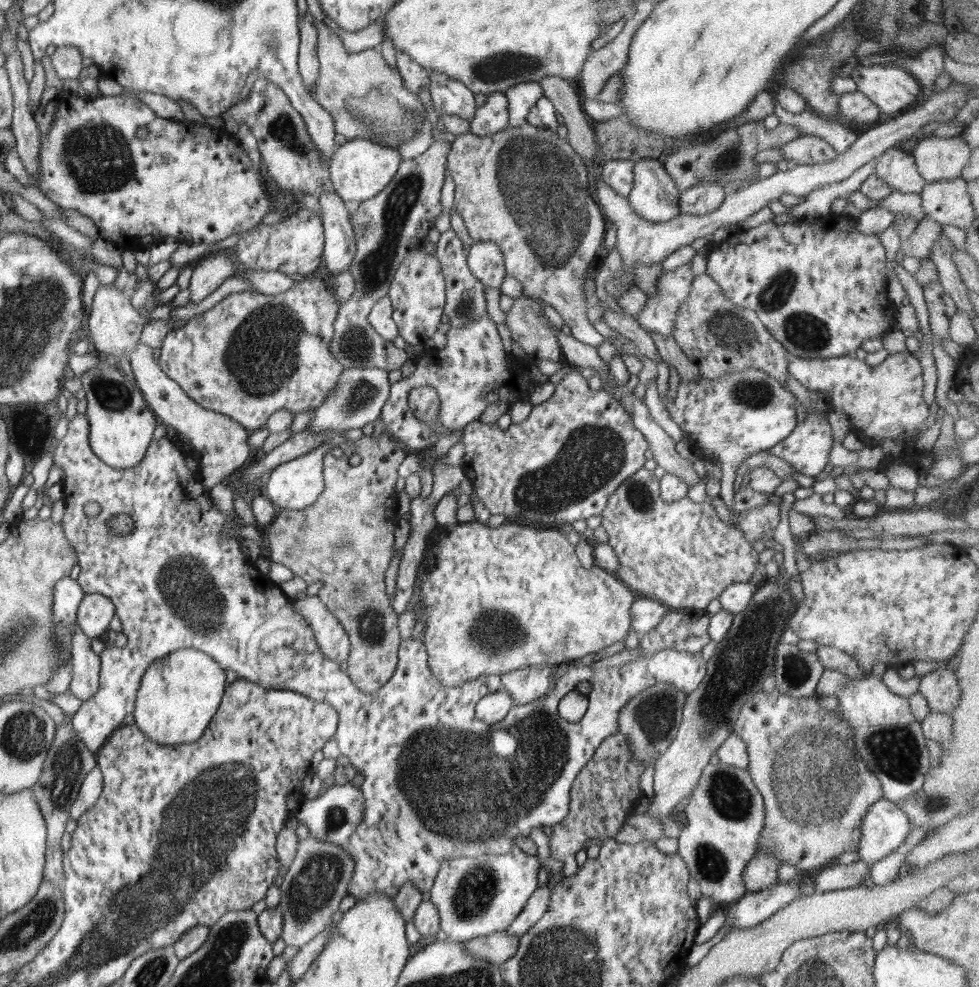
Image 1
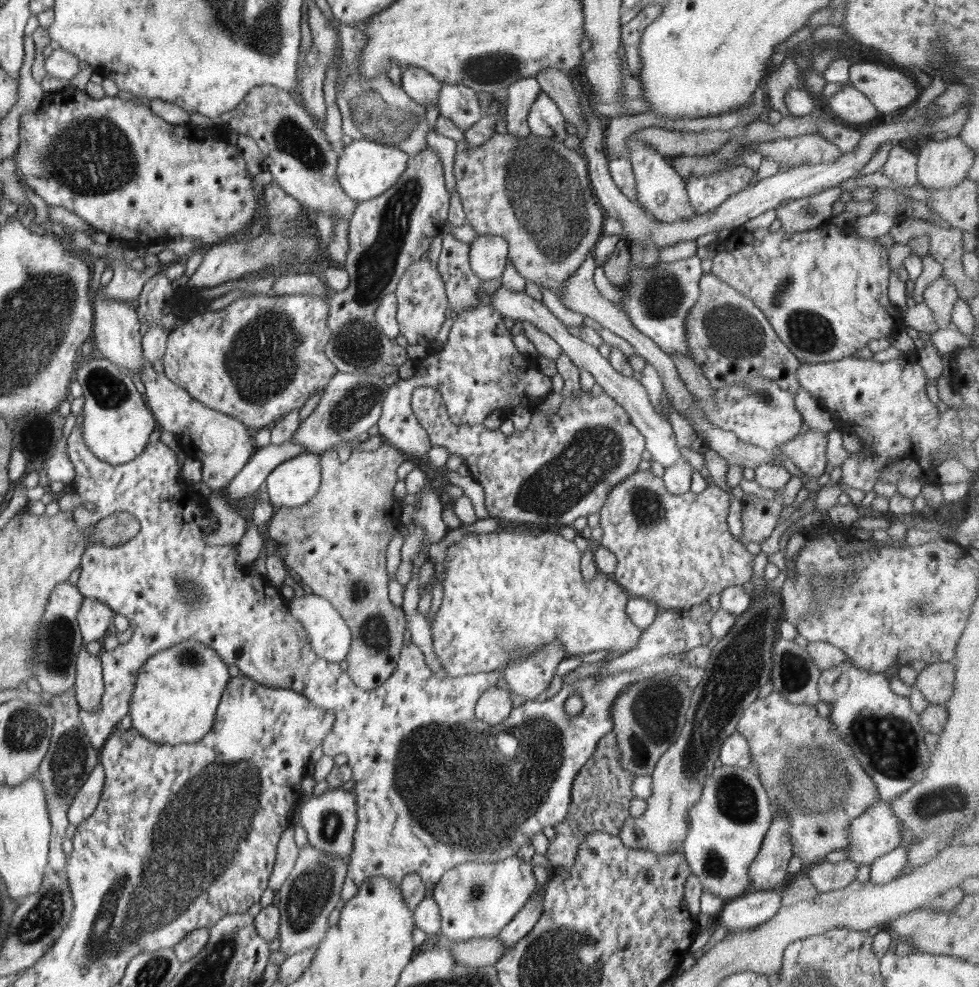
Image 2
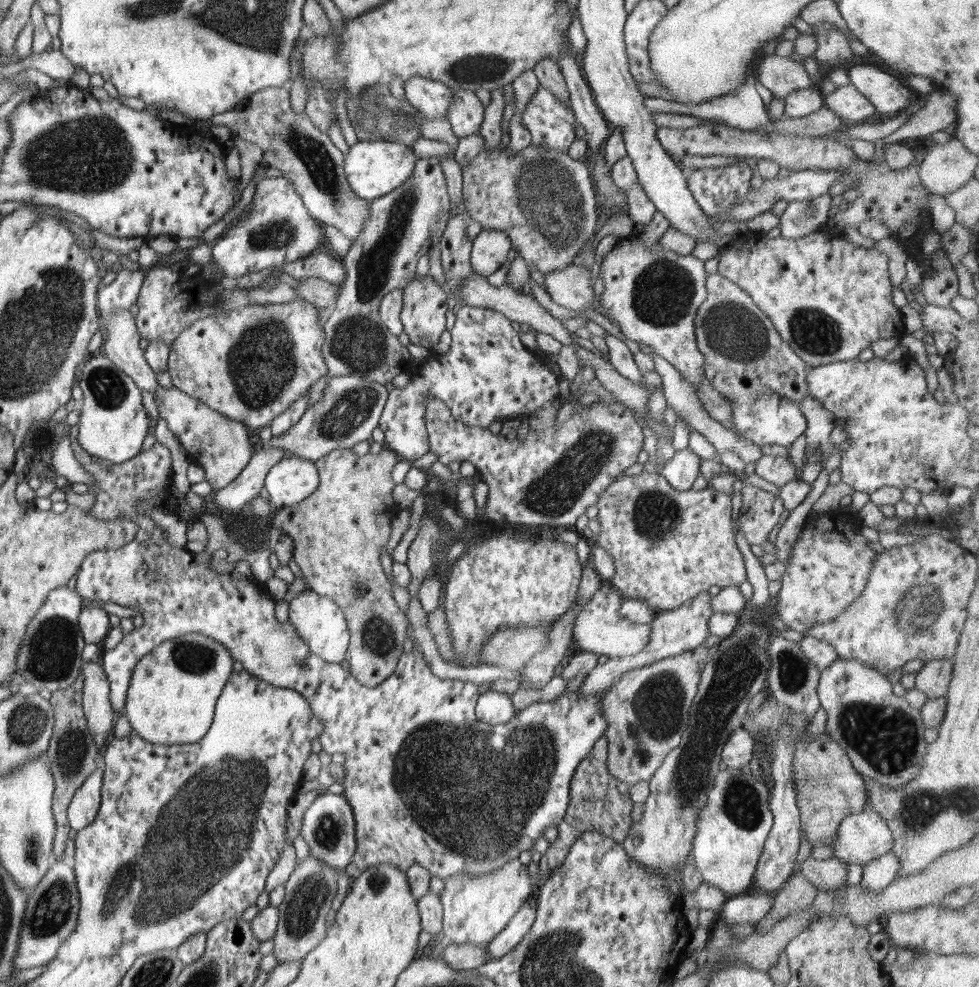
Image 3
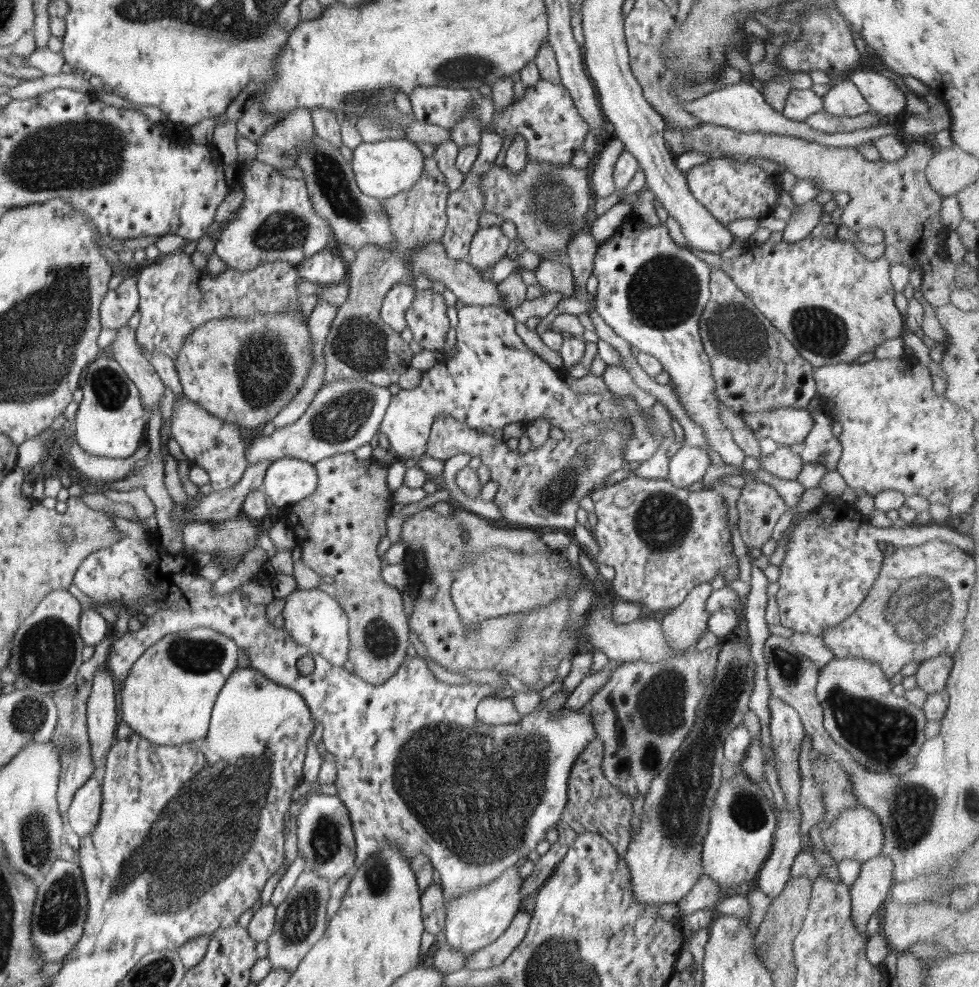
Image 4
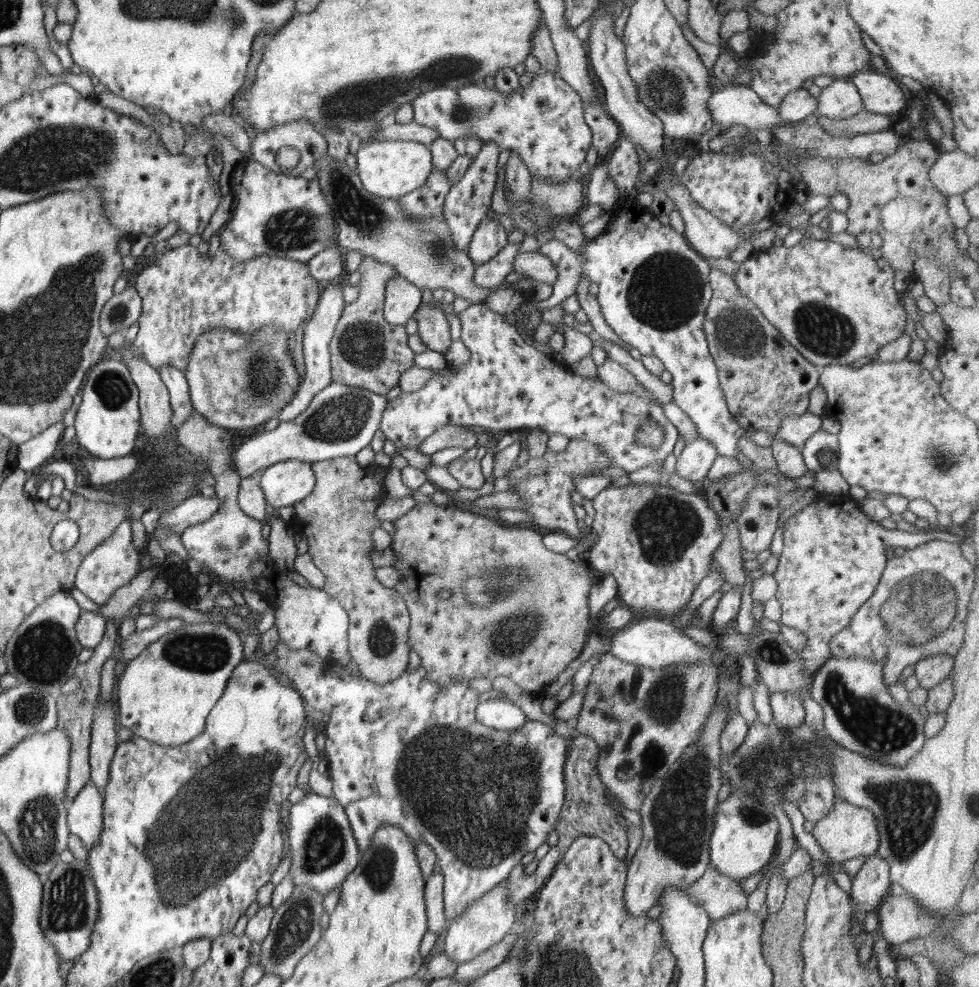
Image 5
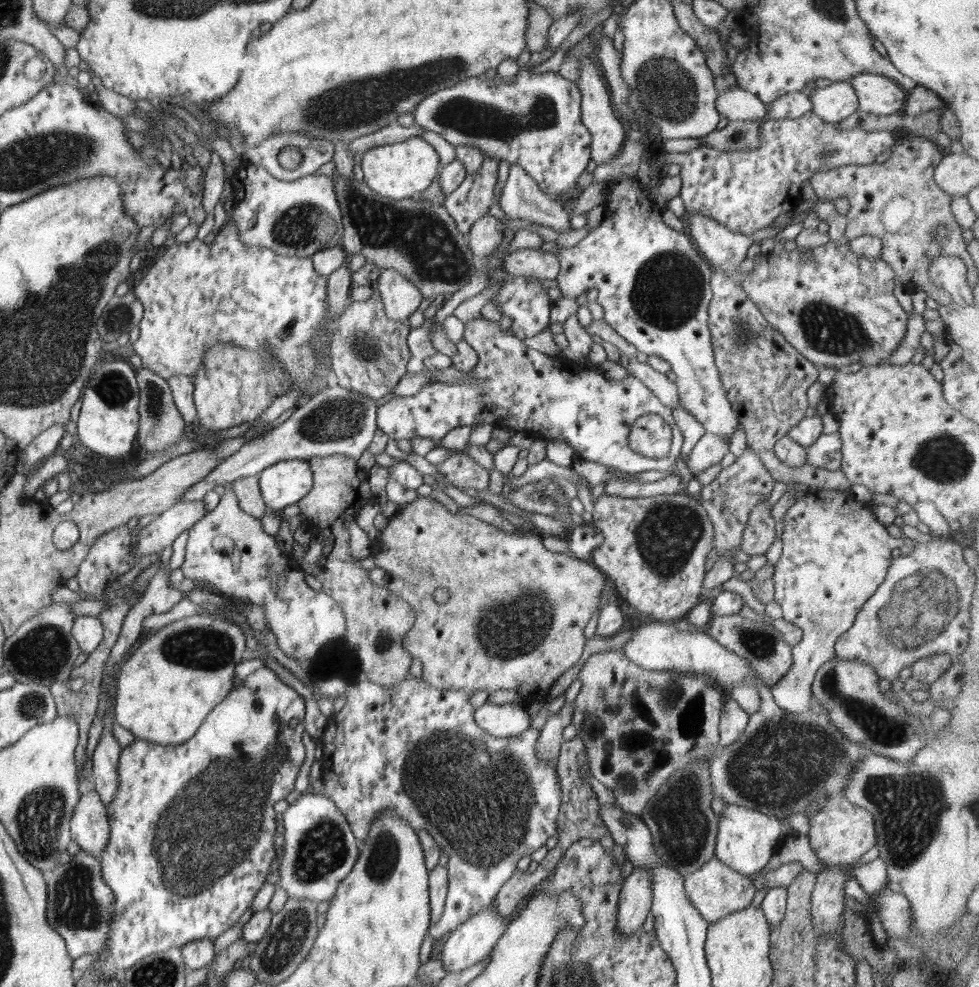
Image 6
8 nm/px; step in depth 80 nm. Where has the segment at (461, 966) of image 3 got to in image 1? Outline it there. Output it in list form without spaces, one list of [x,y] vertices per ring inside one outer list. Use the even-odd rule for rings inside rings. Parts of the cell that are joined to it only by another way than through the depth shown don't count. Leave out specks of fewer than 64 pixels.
[[[503,931],[474,938],[464,944],[466,944],[466,951],[470,955],[500,966],[518,952],[520,938],[512,937],[508,935],[507,931]]]

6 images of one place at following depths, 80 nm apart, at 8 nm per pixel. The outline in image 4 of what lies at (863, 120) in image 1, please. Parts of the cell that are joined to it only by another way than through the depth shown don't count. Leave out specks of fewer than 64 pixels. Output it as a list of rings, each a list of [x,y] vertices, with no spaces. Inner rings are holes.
[[[848,79],[838,81],[823,96],[823,109],[838,117],[853,117],[870,110],[859,88]]]

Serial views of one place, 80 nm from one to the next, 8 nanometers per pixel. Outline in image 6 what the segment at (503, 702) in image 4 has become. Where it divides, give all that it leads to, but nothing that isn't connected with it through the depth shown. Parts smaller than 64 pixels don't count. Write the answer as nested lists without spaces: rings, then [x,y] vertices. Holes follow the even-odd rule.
[[[487,701],[474,711],[476,724],[496,738],[518,736],[530,727],[531,716],[521,704],[494,704]]]

